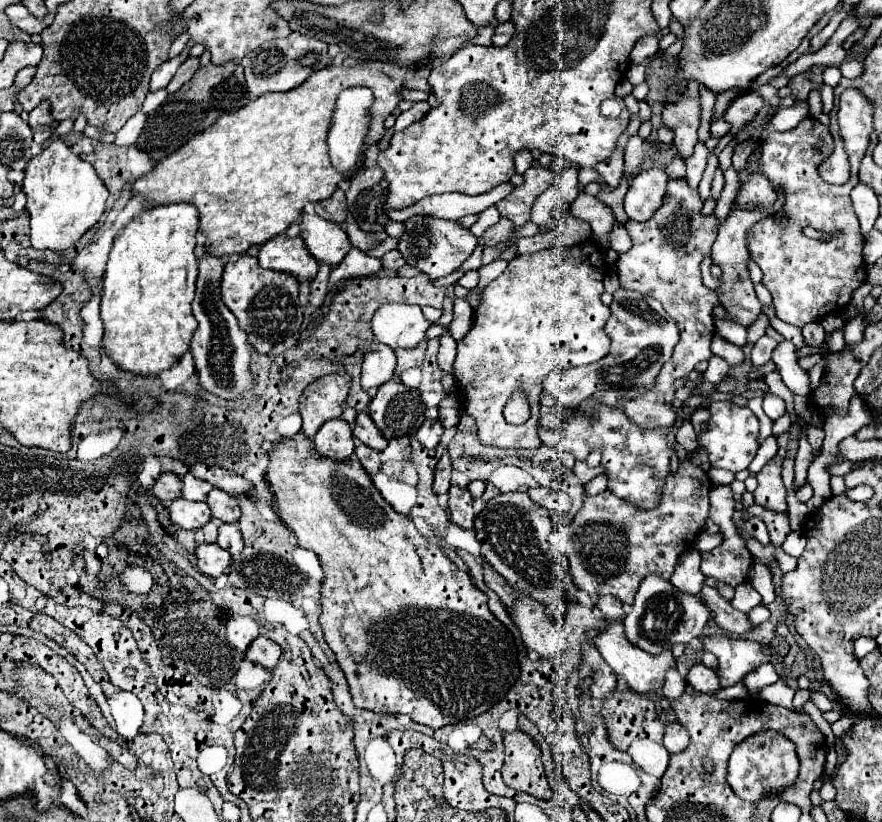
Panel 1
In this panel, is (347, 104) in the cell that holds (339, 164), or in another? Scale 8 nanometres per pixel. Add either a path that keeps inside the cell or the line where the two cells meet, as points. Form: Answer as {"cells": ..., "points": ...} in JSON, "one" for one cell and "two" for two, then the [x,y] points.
{"cells":"one","points":[[342,165],[342,148]]}

